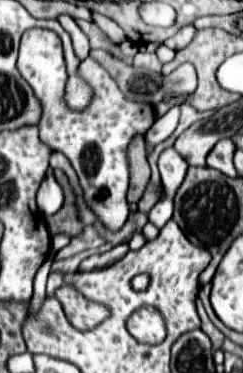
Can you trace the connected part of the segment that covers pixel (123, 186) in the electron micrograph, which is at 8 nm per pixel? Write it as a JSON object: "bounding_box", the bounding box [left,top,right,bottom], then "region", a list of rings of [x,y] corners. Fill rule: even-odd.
{"bounding_box":[18,29,156,231],"region":[[[32,29],[22,35],[18,71],[30,83],[36,97],[42,101],[44,115],[40,119],[40,139],[52,151],[64,153],[72,163],[80,185],[84,189],[86,203],[98,215],[100,221],[112,231],[118,231],[128,219],[128,185],[130,185],[130,163],[128,147],[136,135],[146,135],[156,121],[154,107],[150,103],[136,103],[120,93],[116,81],[108,71],[92,57],[84,59],[80,65],[80,75],[88,81],[94,91],[94,99],[84,113],[74,113],[64,107],[64,83],[66,83],[66,63],[62,53],[60,37],[48,29]]]}

